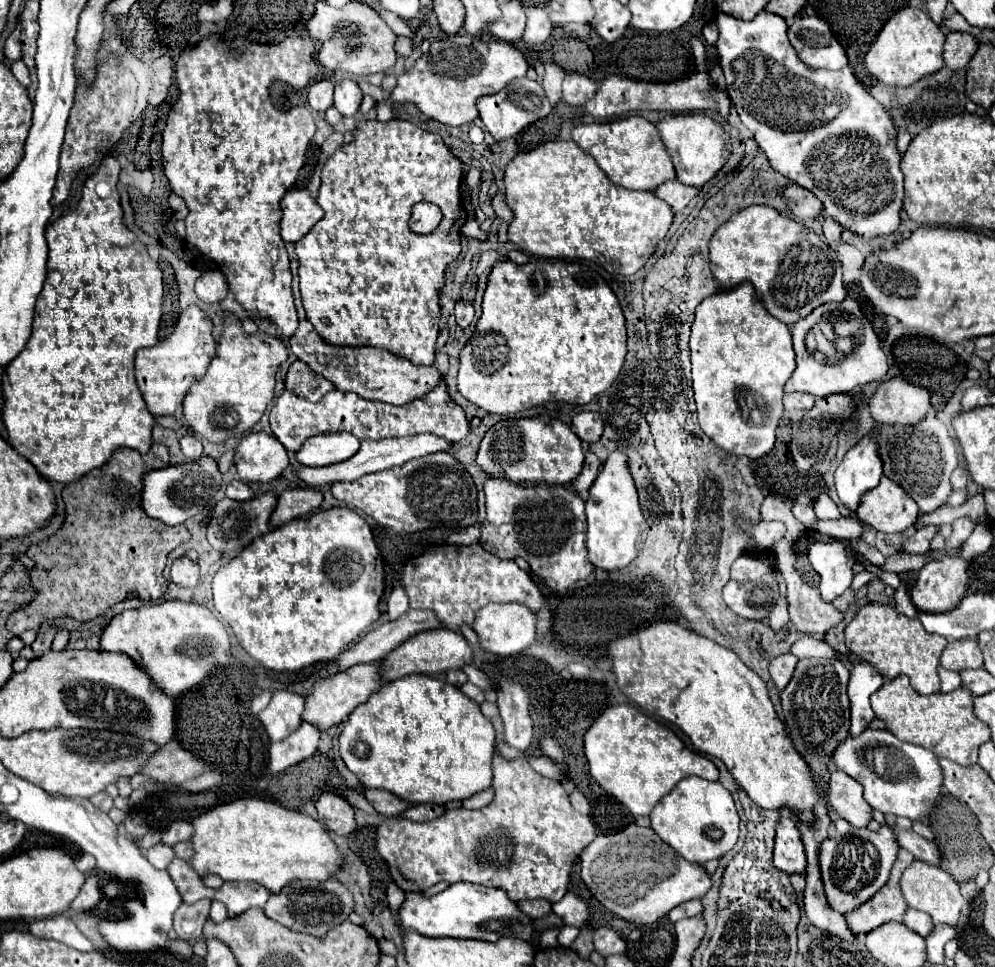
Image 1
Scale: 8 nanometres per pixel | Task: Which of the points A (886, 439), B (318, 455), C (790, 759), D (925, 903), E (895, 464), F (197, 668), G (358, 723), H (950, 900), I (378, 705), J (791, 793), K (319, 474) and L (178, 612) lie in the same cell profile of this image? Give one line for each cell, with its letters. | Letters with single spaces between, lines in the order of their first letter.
A E
B
C J
D H
F L
G I
K

